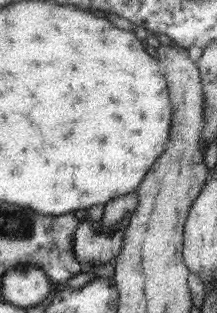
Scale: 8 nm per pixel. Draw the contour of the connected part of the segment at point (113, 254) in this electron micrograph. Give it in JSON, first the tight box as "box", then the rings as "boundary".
{"box":[74,223,125,266],"boundary":[[[95,223],[79,225],[74,238],[74,252],[80,262],[93,262],[97,266],[107,262],[113,264],[123,249],[125,234],[122,228],[114,234],[96,233],[96,226]]]}

